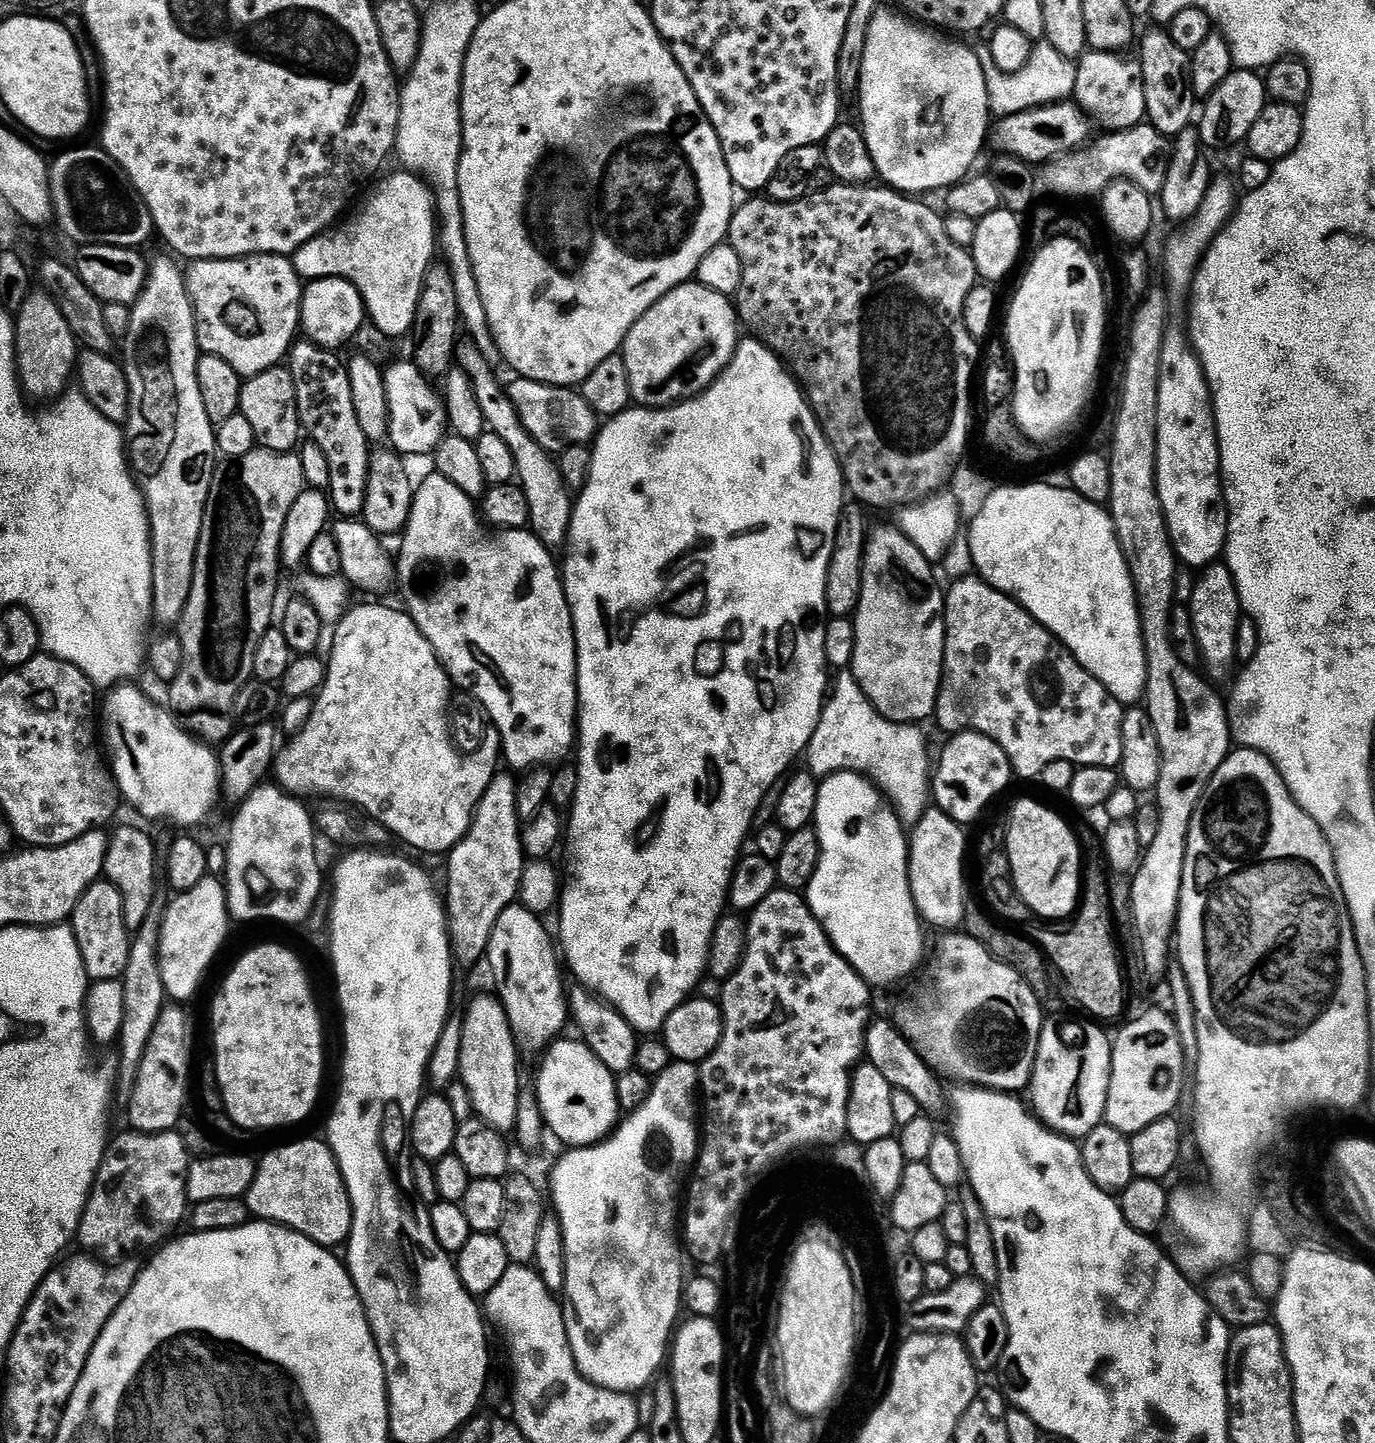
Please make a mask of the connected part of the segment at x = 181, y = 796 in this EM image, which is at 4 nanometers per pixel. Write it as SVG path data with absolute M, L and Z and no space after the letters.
M120 686L115 690L107 693L108 701L104 704L104 720L102 716L102 736L108 739L108 748L106 744L106 752L110 757L110 771L112 773L112 779L116 782L119 795L124 796L145 816L148 820L169 820L172 824L177 824L180 830L192 830L195 824L200 824L212 811L216 808L216 799L222 796L222 777L220 775L220 761L217 753L213 751L209 745L205 744L202 740L197 740L196 737L190 735L187 728L183 723L167 707L159 708L150 697L144 692L139 692L138 689L132 688L136 686Z

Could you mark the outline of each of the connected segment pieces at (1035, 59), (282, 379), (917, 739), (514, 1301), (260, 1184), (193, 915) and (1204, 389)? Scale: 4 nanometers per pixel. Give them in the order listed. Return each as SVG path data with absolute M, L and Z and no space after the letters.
M1047 44L1033 47L1030 58L1022 70L1014 75L1006 75L995 70L987 73L988 103L993 113L1000 116L1013 116L1031 108L1042 108L1063 101L1072 96L1072 87L1076 77L1073 61L1059 56Z
M277 366L268 368L257 376L247 377L240 386L239 415L244 416L246 422L250 422L250 430L254 430L254 438L259 447L271 452L291 453L301 443L300 436L302 437L291 371L287 367Z
M837 671L834 682L839 684L840 692L832 688L830 694L835 696L836 700L830 695L827 697L827 701L832 703L832 708L825 704L818 726L808 743L806 749L807 771L816 778L825 778L840 772L858 772L860 775L868 777L884 793L888 803L896 809L896 815L905 825L919 824L921 816L924 815L930 804L928 744L924 741L923 734L919 732L920 728L915 723L896 724L883 717L868 700L851 671Z
M511 1263L501 1282L494 1286L482 1300L482 1309L487 1321L506 1332L512 1354L514 1376L576 1376L580 1373L569 1348L568 1331L565 1328L563 1307L555 1301L555 1295L542 1282L541 1276L533 1267Z
M323 1139L296 1140L259 1157L256 1177L246 1197L256 1220L283 1224L318 1242L323 1248L343 1245L351 1234L352 1208L344 1173Z
M209 874L198 886L173 895L172 904L170 900L164 910L159 948L161 976L167 995L176 1002L185 1002L199 990L208 967L215 962L228 936L228 893L214 876Z
M1165 339L1160 347L1160 375L1156 398L1156 493L1164 511L1168 539L1181 561L1193 564L1197 570L1211 565L1221 555L1218 532L1212 529L1212 503L1222 492L1220 479L1220 441L1216 438L1216 418L1212 411L1212 392L1204 377L1204 367L1180 340Z

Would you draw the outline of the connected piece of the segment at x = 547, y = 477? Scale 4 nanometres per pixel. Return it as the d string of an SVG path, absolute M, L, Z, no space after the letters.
M488 412L484 417L484 423L487 431L498 434L498 438L502 438L506 446L510 446L510 454L514 454L516 480L519 488L526 494L526 502L530 506L528 528L549 552L559 553L568 542L574 507L573 497L568 497L571 496L570 489L562 482L559 463L554 459L553 453L545 451L530 438L516 412Z

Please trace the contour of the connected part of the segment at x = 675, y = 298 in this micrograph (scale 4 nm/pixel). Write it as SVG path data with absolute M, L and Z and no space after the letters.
M698 282L679 284L630 330L622 355L632 399L646 408L671 408L700 395L732 361L738 343L738 317L733 301Z

